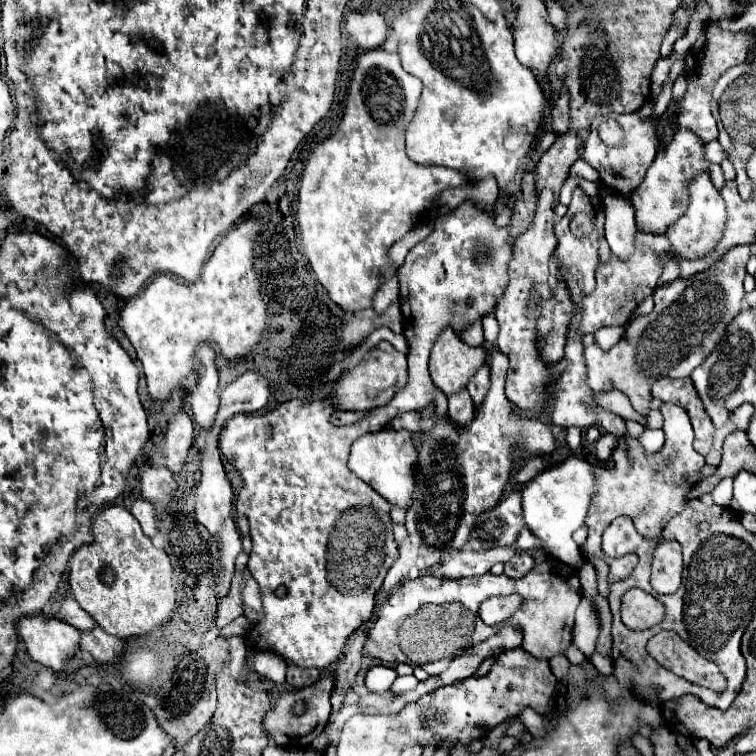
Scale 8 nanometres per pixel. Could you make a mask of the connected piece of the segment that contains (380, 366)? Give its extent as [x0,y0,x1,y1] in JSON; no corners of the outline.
[337,342,407,410]

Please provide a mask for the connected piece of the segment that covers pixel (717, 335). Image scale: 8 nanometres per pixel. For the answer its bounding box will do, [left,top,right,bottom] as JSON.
[583,244,749,416]

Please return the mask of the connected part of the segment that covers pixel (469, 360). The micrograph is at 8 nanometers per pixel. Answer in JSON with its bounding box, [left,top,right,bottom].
[429,328,487,396]

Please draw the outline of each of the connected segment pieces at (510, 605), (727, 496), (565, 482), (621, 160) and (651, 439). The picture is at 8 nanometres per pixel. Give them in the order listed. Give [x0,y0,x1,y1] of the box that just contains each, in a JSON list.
[[479,594,522,622],[711,478,733,506],[523,456,597,570],[583,112,661,198],[639,428,665,454]]

